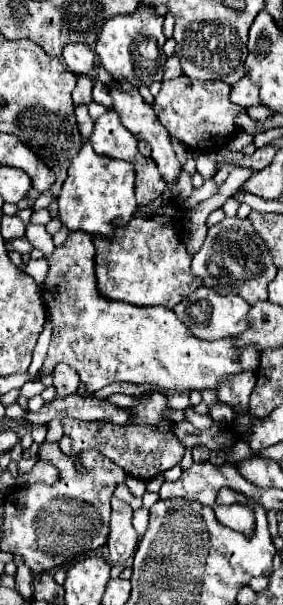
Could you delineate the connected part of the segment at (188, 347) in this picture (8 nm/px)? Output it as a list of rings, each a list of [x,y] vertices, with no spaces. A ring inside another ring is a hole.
[[[71,231],[61,247],[47,257],[49,271],[41,287],[47,319],[53,325],[51,345],[41,375],[51,375],[59,363],[73,367],[85,385],[83,397],[111,383],[151,383],[171,393],[215,389],[219,377],[259,367],[253,347],[233,347],[233,337],[219,341],[195,339],[189,329],[167,307],[137,307],[105,299],[97,291],[93,237]]]

